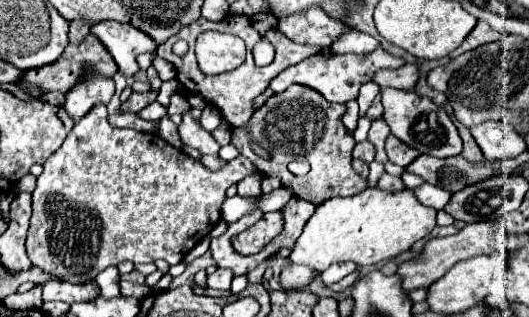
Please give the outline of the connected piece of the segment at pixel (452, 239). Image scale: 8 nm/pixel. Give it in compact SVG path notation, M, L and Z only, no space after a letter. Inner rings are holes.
M472 222L470 226L464 226L458 234L454 236L446 236L446 238L432 238L424 244L422 252L412 258L406 260L398 266L398 276L402 280L402 288L406 292L410 290L418 290L418 288L426 288L430 286L434 280L442 278L456 262L460 260L468 260L480 254L488 254L488 250L492 250L492 232L494 232L494 222Z

